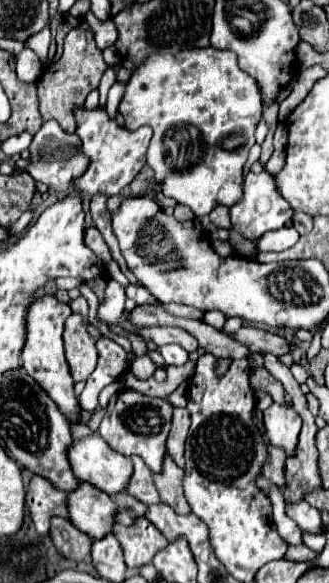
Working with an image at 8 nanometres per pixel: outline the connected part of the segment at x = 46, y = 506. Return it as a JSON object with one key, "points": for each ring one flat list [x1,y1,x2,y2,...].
{"points":[[34,476,30,480,26,504,30,508,30,514,32,514,32,520,34,520,38,534,42,534,42,536,50,534,50,520,54,516,68,518,66,500,68,500,68,494,54,488,46,478]]}

